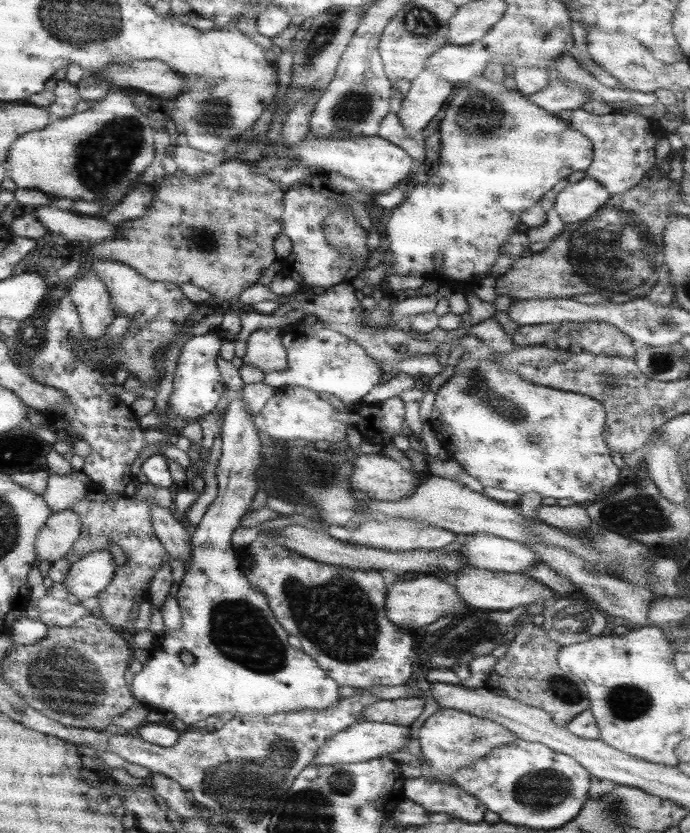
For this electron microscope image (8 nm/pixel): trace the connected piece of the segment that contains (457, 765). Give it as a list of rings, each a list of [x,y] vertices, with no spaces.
[[[443,707],[427,717],[417,732],[419,752],[425,756],[429,768],[433,768],[435,774],[440,772],[451,779],[459,769],[470,769],[478,758],[487,756],[491,749],[497,749],[515,739],[514,734],[496,722]]]

